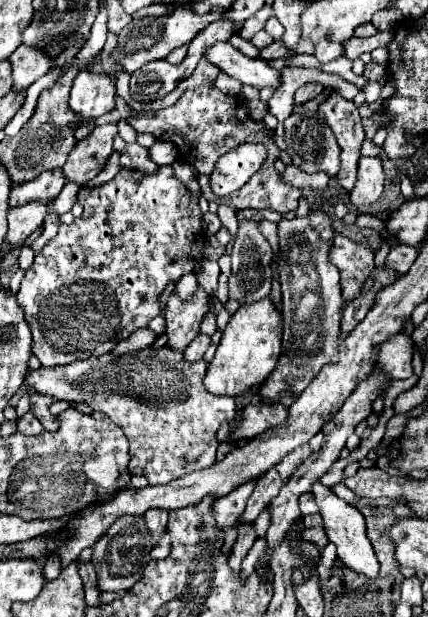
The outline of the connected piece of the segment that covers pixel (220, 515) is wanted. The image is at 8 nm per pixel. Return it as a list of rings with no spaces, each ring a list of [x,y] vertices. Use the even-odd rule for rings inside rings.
[[[254,481],[244,483],[244,487],[238,487],[236,491],[228,493],[224,499],[218,499],[212,503],[212,515],[216,519],[216,531],[224,531],[224,529],[234,527],[238,523],[252,491],[254,491]]]

